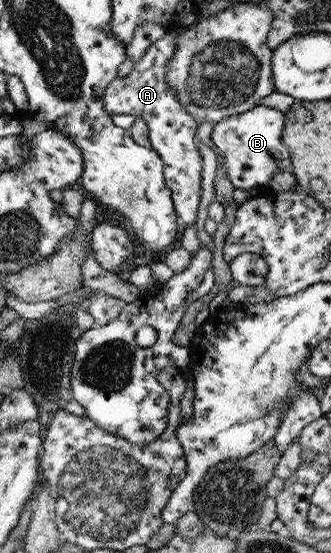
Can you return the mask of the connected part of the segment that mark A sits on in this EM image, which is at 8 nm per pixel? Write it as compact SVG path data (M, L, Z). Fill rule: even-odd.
M167 30L163 37L152 43L141 60L131 72L123 77L116 77L104 93L104 110L111 115L129 114L146 121L151 133L152 148L157 150L165 161L164 178L172 190L181 221L193 225L197 219L197 207L201 199L201 155L195 147L196 119L180 105L176 93L168 85L168 66L177 49L177 36Z

